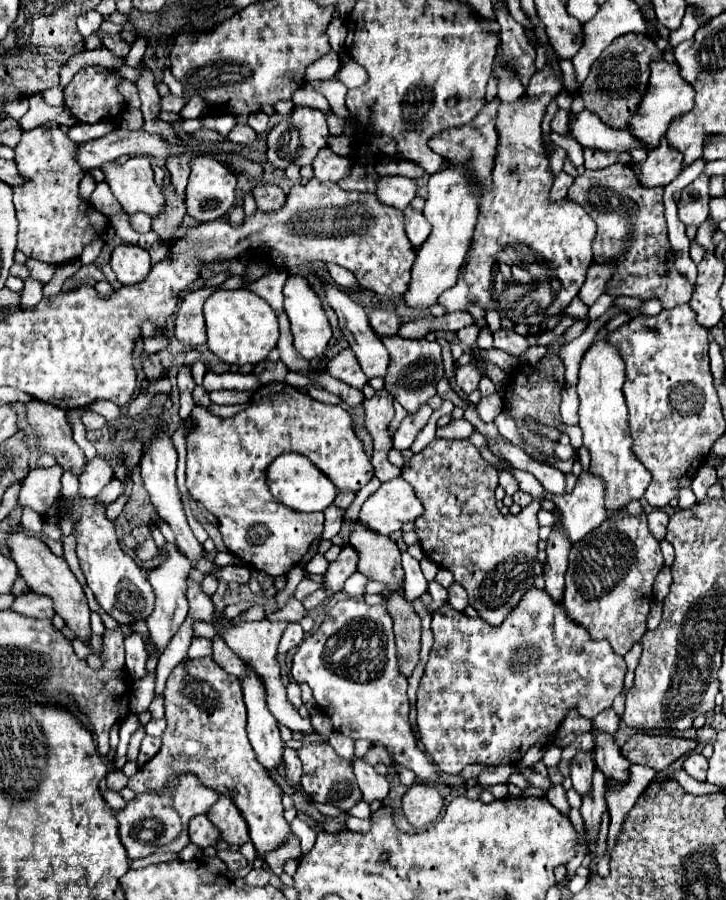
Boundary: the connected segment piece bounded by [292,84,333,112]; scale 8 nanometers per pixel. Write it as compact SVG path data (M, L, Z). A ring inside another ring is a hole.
M310 84L299 88L293 94L292 101L296 106L310 106L326 112L333 112L326 98L318 92L315 92Z

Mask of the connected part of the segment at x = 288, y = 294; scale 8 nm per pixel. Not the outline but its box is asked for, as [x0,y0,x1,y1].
[283,276,331,360]

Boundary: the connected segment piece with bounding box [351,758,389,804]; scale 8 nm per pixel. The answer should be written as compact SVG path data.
M353 758L353 768L355 768L355 776L359 782L359 788L363 792L363 800L365 802L373 802L373 800L385 800L389 794L389 782L385 776L377 774L373 766L369 766L367 762L363 762L361 758Z

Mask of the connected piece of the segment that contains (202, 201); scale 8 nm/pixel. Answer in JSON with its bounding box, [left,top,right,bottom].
[185,156,237,222]

